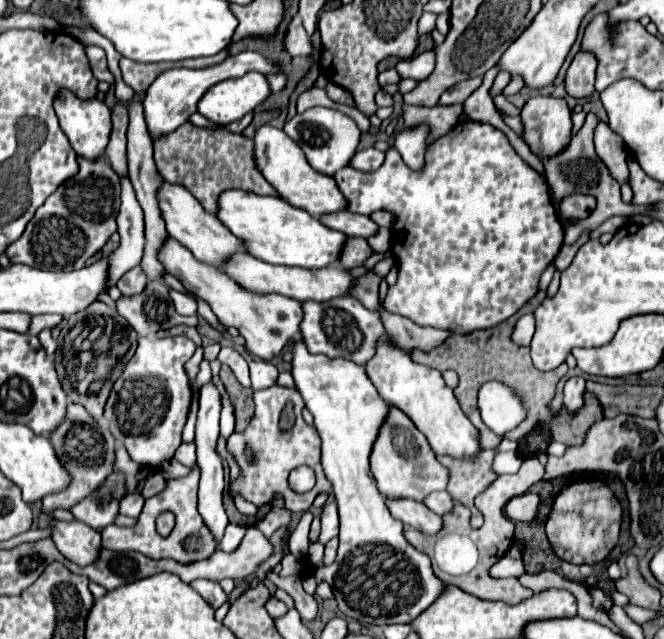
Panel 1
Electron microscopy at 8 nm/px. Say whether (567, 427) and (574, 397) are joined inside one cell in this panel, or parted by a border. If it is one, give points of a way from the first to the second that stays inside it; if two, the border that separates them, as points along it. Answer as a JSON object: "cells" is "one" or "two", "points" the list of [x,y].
{"cells":"two","points":[[564,408],[571,417],[574,414],[577,414],[584,407],[584,394],[587,394],[587,392]]}

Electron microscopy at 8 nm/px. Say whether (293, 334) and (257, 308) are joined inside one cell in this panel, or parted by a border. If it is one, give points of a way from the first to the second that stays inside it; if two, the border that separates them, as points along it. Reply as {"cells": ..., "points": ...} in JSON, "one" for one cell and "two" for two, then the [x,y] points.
{"cells":"one","points":[[275,324]]}

